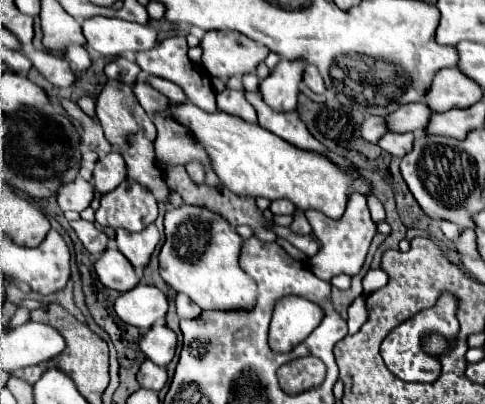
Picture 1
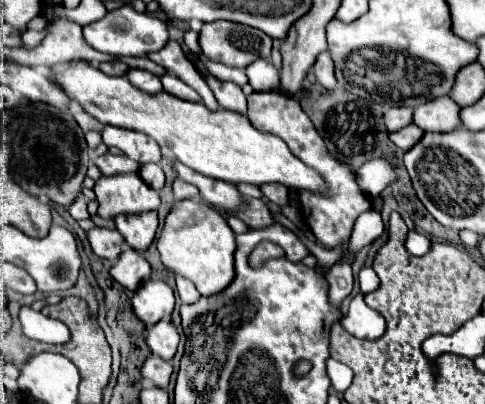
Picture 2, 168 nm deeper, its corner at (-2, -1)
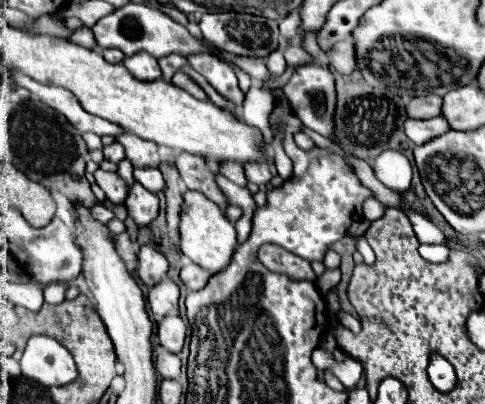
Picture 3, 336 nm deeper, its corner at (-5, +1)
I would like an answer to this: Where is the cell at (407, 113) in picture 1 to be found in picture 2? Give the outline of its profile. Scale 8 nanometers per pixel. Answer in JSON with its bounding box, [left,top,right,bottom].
[413,96,459,132]

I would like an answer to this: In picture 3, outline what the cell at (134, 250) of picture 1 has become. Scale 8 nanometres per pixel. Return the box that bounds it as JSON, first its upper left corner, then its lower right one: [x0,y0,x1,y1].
[126,182,160,228]

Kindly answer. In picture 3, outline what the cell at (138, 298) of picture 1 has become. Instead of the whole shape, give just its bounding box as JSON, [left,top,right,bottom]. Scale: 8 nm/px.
[148,278,180,322]

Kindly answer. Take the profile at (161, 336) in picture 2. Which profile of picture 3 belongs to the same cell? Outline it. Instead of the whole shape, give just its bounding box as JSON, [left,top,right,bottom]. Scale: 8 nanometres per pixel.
[158,316,186,354]

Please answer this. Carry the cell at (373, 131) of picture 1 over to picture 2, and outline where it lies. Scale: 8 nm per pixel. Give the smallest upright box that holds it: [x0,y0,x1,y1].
[383,108,413,132]

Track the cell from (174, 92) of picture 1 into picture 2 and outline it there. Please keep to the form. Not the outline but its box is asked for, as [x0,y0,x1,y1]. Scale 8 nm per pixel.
[161,74,201,102]

